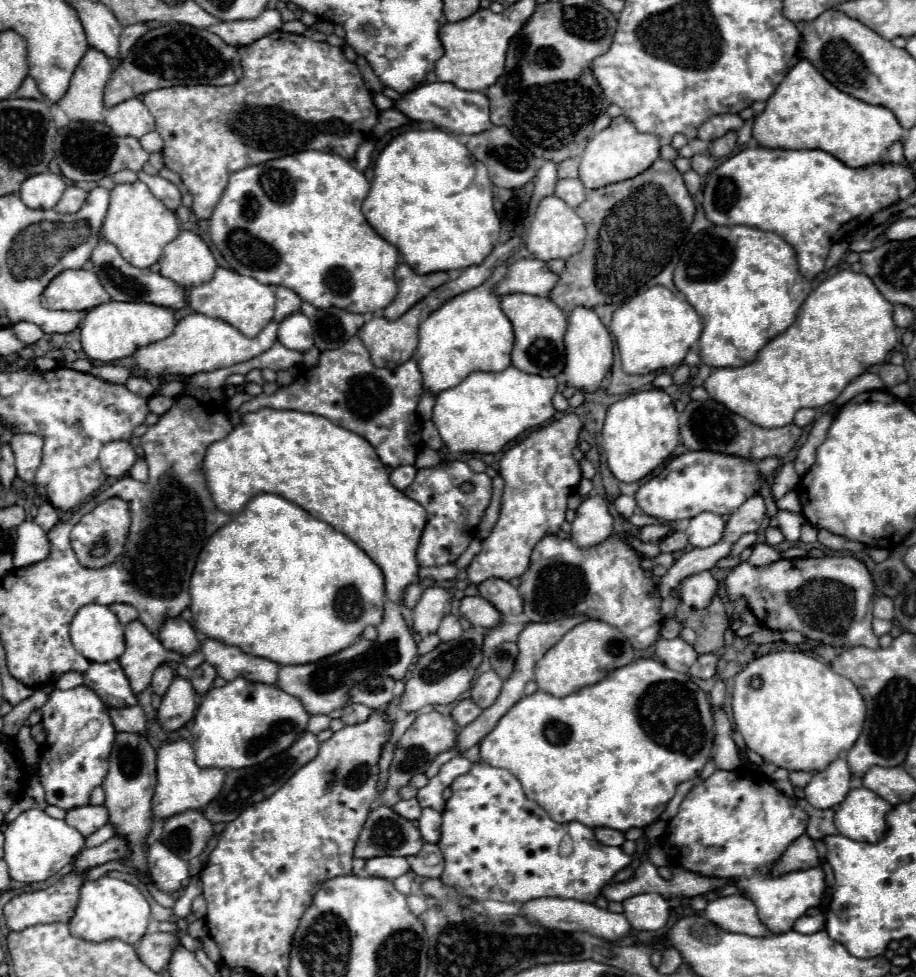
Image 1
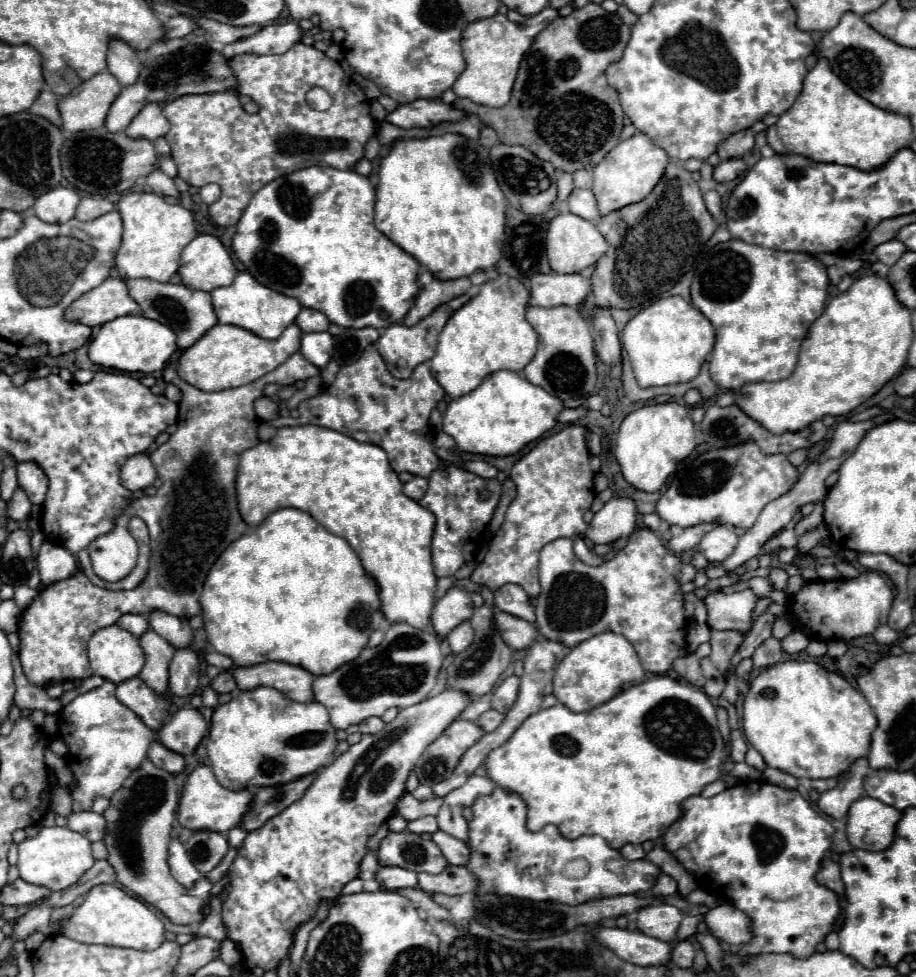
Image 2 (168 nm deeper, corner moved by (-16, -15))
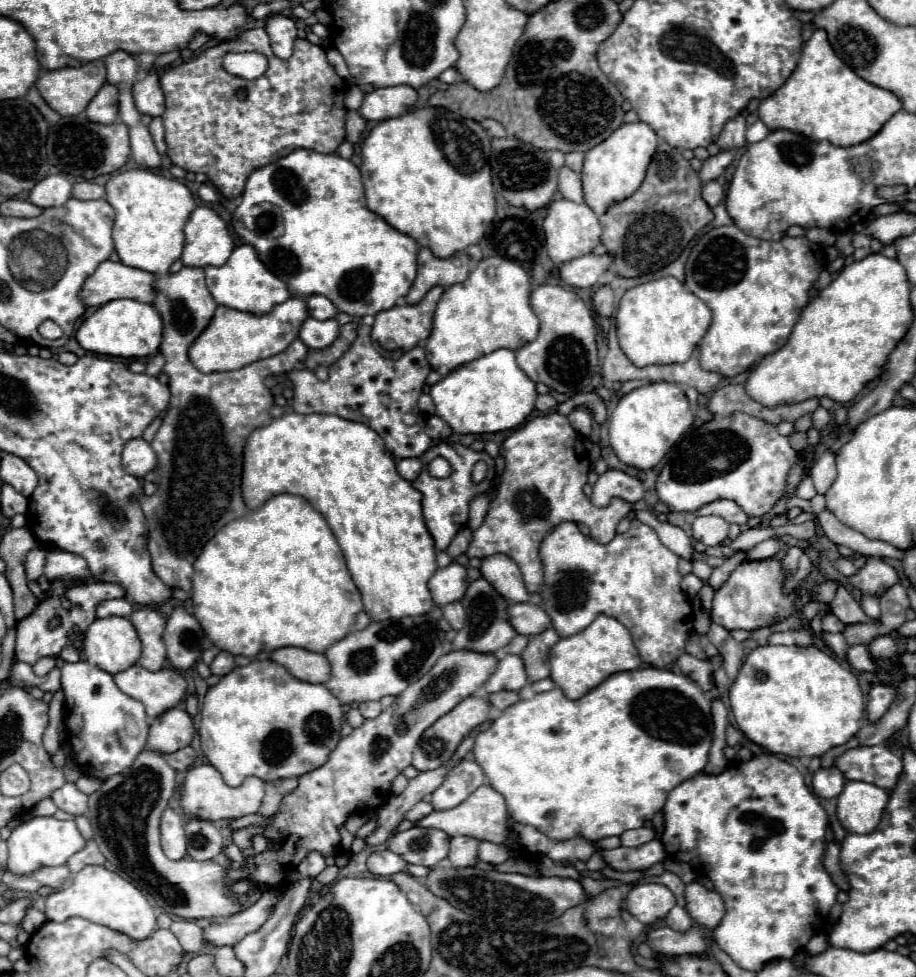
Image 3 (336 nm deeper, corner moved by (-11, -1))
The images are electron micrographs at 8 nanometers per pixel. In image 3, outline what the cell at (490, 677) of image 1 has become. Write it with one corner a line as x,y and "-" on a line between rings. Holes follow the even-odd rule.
505,655
499,659
495,673
487,679
485,689
487,693
499,693
499,691
519,691
527,685
525,667
519,655

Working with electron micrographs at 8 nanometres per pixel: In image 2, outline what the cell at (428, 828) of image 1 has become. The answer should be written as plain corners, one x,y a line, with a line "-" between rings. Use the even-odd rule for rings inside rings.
436,831
432,841
442,849
446,861
450,865
466,865
468,859
470,859
470,849
464,841
460,839
454,839
452,835
444,833
444,831

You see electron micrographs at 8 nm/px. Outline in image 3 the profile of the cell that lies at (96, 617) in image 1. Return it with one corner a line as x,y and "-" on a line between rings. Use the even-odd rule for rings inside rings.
127,617
95,619
85,631
87,663
115,675
137,663
141,641

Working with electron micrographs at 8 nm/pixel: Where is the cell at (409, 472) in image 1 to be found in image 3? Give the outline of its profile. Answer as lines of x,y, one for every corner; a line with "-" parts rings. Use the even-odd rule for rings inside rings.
401,459
401,461
397,463
399,475
401,475
403,479
407,479
407,481
415,481
415,479
419,477
421,469
423,469
423,465
421,465
419,459

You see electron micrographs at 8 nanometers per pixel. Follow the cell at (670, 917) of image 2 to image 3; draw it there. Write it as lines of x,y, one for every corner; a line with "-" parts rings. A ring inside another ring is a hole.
643,883
629,891
625,903
633,917
637,917
643,925
651,925
667,917
667,913
675,907
675,897
665,885

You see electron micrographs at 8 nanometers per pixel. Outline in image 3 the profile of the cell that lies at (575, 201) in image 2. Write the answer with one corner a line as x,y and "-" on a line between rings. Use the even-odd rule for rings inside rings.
561,167
559,169
559,193
573,203
583,203
581,175
571,171
569,167

